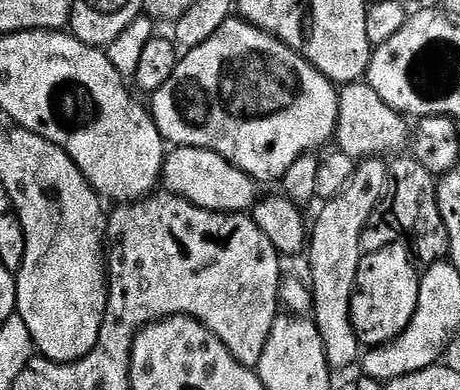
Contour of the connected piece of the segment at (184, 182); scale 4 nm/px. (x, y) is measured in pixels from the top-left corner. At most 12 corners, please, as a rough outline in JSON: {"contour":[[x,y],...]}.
{"contour":[[215,151],[166,152],[163,189],[212,213],[245,213],[258,182]]}

